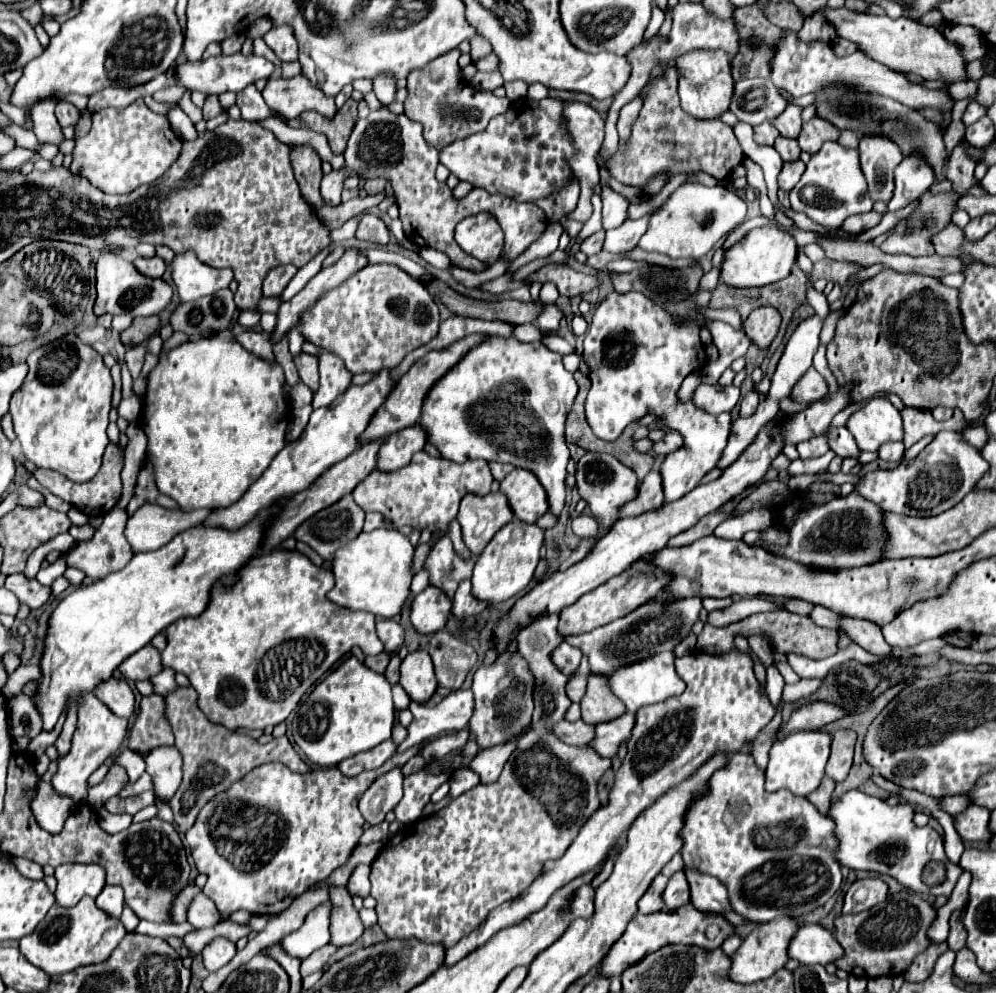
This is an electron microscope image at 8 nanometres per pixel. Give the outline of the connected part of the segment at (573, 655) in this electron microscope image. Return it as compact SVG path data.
M561 645L557 647L557 651L553 651L553 663L557 663L559 670L568 676L579 667L582 657L581 650L571 645Z

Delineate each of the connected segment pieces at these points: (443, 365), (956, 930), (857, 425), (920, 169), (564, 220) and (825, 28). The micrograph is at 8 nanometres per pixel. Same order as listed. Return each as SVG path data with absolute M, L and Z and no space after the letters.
M467 335L465 339L449 345L445 351L429 351L429 355L421 357L417 363L413 363L413 367L399 379L399 383L395 385L393 393L389 395L387 403L383 403L377 411L377 415L373 415L369 427L365 429L365 433L361 435L361 443L365 443L365 439L375 439L377 435L391 435L397 433L409 425L415 425L421 417L421 407L423 407L423 399L427 397L429 389L449 371L453 369L473 347L477 347L477 343L483 343L487 337L485 335Z
M955 911L951 917L951 935L947 939L951 951L959 951L965 947L965 931L961 927L961 915L963 915L963 911Z
M871 399L865 407L855 411L847 425L849 433L861 451L877 451L879 445L887 441L903 439L903 423L899 409L895 409L887 399Z
M919 155L905 157L895 171L895 191L887 205L889 211L899 211L919 199L935 183L933 171L925 167L925 159Z
M563 216L559 221L564 230L566 230L571 238L576 238L581 227L583 226L582 222L575 221Z
M815 13L813 19L807 19L801 27L801 31L797 33L799 41L803 43L813 43L813 41L825 41L827 45L831 45L837 37L833 27L829 27L829 23L825 23L821 19L821 13Z

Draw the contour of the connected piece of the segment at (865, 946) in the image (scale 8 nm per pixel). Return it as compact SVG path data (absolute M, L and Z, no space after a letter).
M901 891L889 895L883 903L871 907L869 911L835 917L835 937L845 951L845 955L835 961L837 969L857 977L901 975L913 957L931 945L927 939L927 929L935 915L937 911L931 903L923 901L913 891Z

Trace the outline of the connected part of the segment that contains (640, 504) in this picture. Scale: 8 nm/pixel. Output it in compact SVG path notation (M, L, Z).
M651 471L641 487L639 487L639 495L633 503L627 503L621 509L621 517L633 517L633 515L641 515L645 511L653 511L657 507L663 505L663 485L661 485L661 475L659 471Z

